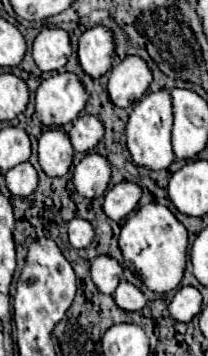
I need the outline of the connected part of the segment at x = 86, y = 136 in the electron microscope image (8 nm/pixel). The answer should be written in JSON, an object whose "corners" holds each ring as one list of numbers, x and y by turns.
{"corners":[[81,115,79,119,73,121,73,129,69,131,75,151,81,153,91,151,103,139,103,135,105,135,105,127,95,115]]}

